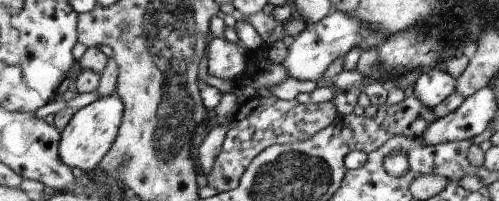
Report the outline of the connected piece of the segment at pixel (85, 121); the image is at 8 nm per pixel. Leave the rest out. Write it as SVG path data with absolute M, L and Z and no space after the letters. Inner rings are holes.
M117 94L99 98L77 111L73 120L62 131L62 140L60 141L62 162L65 162L70 168L81 169L85 172L100 167L118 139L123 116L124 103Z

